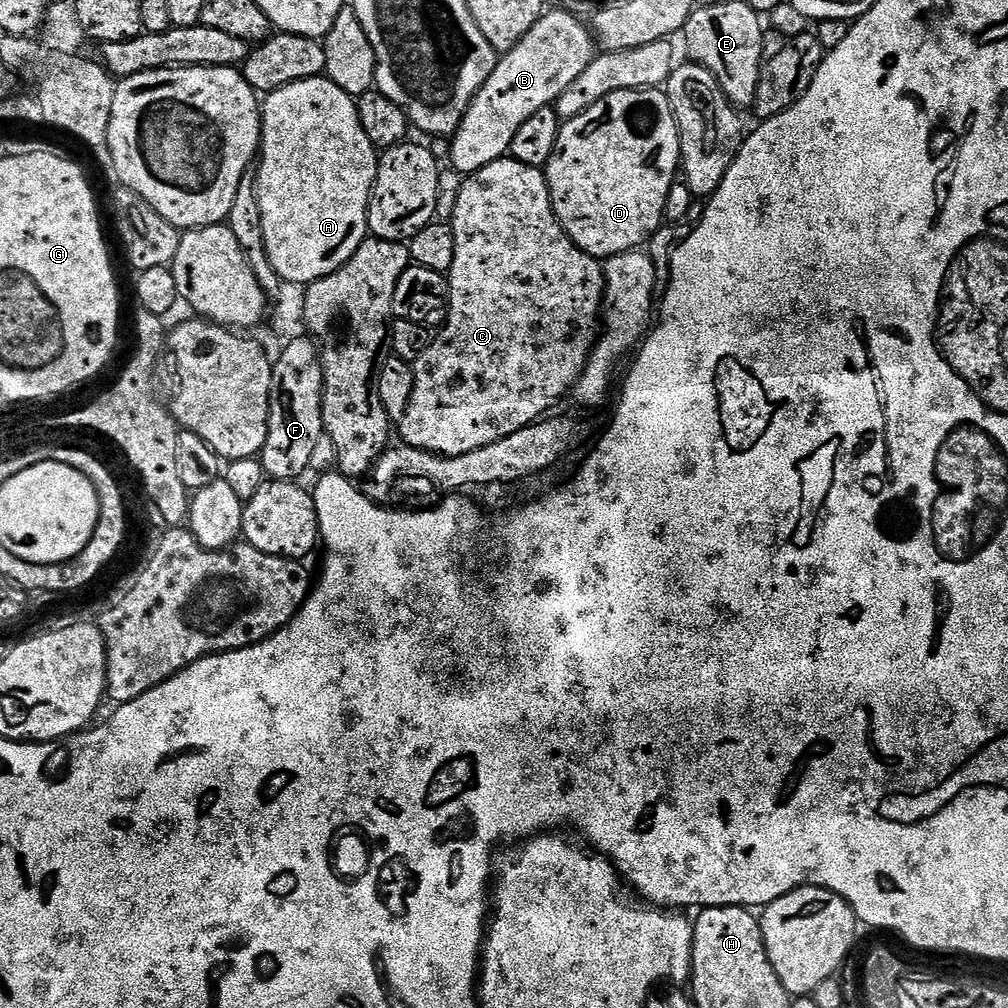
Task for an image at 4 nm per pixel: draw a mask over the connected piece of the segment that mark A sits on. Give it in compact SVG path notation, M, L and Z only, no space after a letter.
M327 75L306 78L302 82L294 82L267 93L262 100L262 119L260 122L260 150L258 153L258 168L260 173L254 176L256 193L258 194L258 206L262 206L262 234L266 242L266 254L270 258L270 266L280 275L281 281L299 286L307 286L318 278L326 278L326 274L334 274L362 246L362 242L368 239L368 203L372 198L372 187L376 182L376 167L378 165L378 149L372 145L370 138L366 136L366 130L362 128L362 122L358 118L356 100L346 90L342 90Z

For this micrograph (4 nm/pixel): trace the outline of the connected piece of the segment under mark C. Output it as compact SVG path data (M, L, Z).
M505 158L495 160L478 172L473 172L460 188L456 196L456 205L452 208L450 223L456 238L454 266L448 277L448 319L435 333L432 344L414 362L414 388L404 416L398 420L398 436L409 448L421 448L423 452L432 452L436 456L461 456L470 454L470 450L482 450L502 438L510 438L518 430L547 417L552 408L567 392L573 391L592 355L598 339L598 321L602 316L604 303L604 270L601 261L586 254L564 233L559 217L552 208L552 198L548 189L548 177L534 166Z

